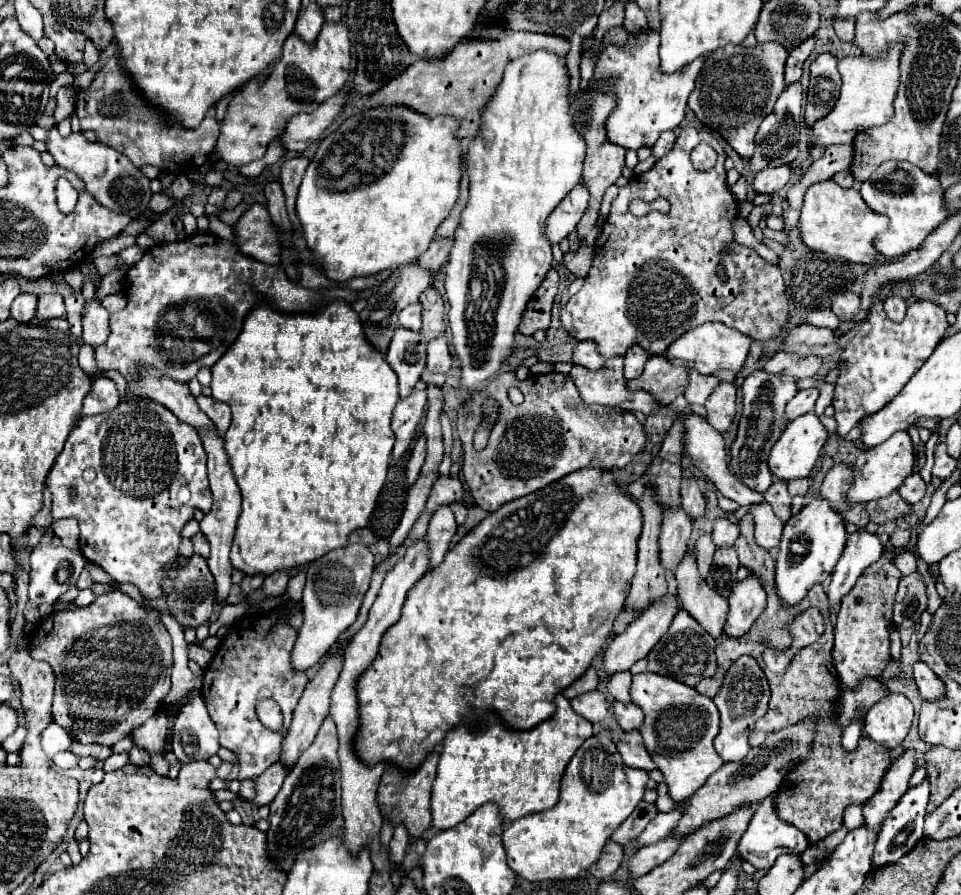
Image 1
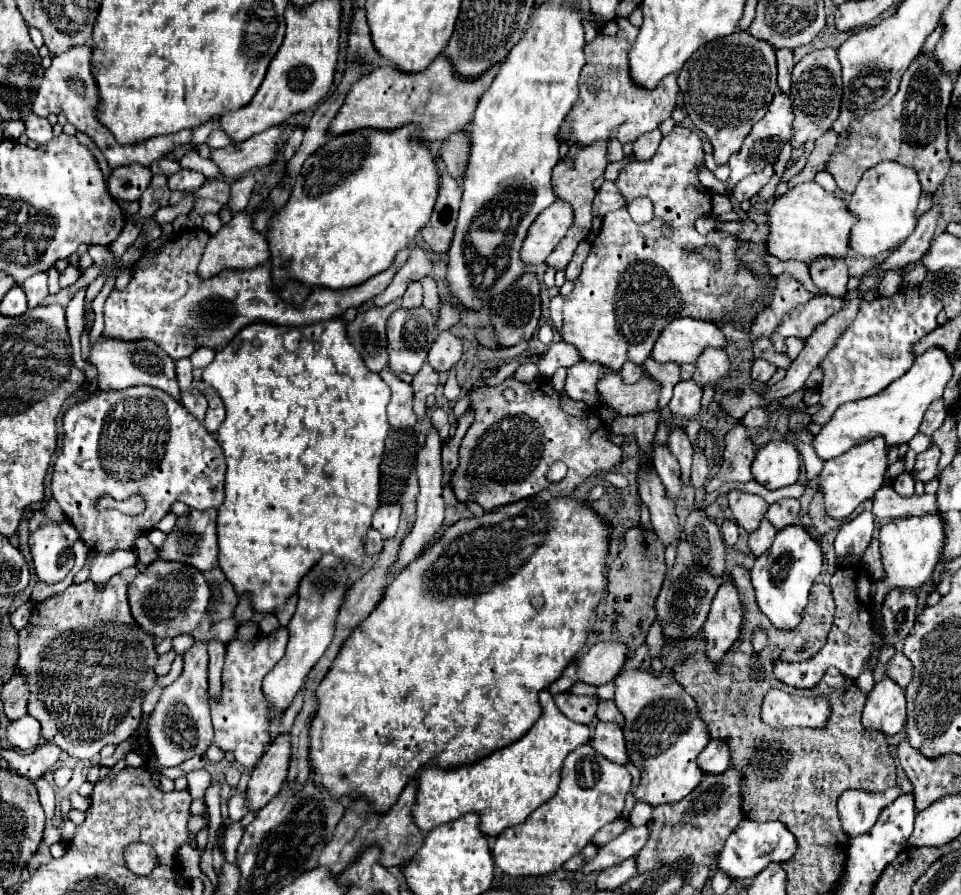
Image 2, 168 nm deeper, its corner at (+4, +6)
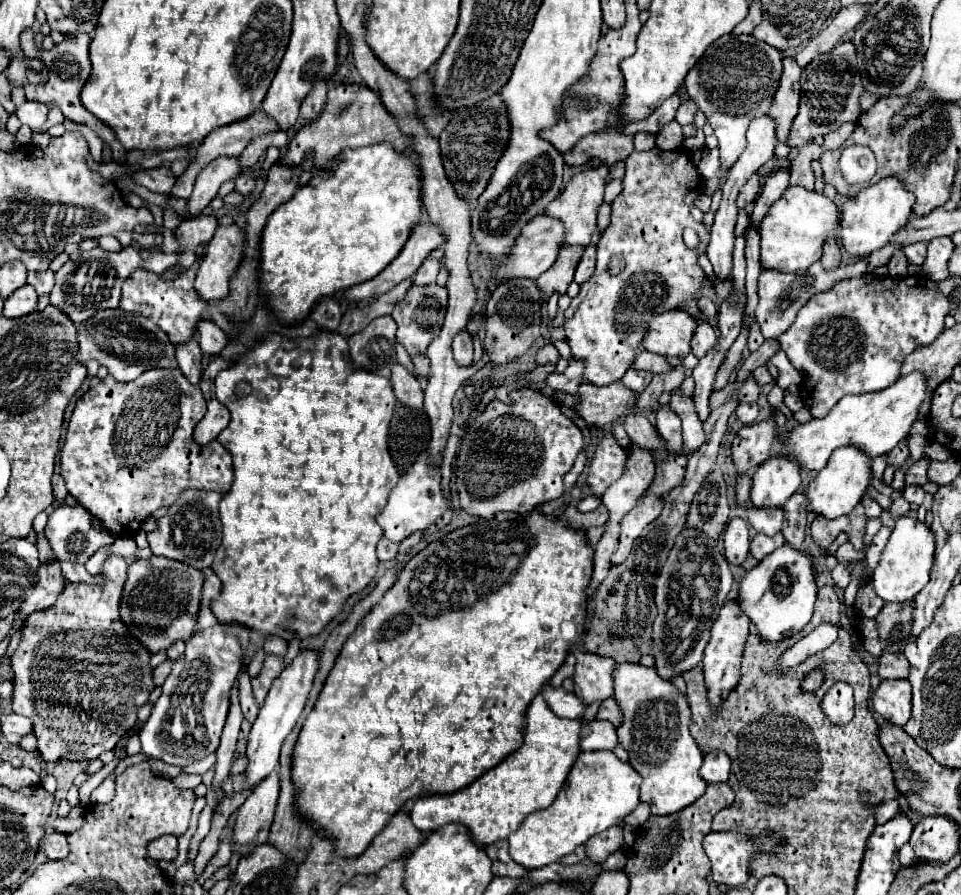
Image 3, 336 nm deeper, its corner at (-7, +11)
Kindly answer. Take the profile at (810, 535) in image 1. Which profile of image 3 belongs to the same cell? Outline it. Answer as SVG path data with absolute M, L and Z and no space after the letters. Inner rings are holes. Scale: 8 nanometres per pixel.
M781 545L757 567L753 567L741 581L739 603L743 611L757 627L759 635L767 641L781 641L799 633L813 615L813 605L817 599L817 579L815 579L815 557L807 551L795 549L793 545Z

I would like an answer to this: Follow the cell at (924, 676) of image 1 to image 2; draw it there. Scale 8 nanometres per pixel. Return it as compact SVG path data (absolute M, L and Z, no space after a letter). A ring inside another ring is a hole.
M896 652L888 664L886 664L886 674L890 680L894 680L898 686L906 688L908 682L912 680L912 662L902 654L902 652Z

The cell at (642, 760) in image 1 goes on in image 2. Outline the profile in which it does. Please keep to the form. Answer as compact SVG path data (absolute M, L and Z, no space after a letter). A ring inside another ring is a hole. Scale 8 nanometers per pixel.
M598 722L596 730L590 738L590 746L596 748L610 762L616 762L616 764L626 764L628 762L622 728L618 724Z

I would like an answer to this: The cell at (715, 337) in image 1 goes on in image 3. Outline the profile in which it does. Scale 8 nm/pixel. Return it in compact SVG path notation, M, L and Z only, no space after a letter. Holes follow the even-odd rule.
M675 309L651 321L645 349L663 357L679 359L691 353L691 339L697 329L697 319L687 311Z

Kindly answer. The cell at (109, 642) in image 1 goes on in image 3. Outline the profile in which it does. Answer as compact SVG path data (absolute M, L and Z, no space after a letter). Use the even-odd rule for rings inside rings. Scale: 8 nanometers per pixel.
M111 555L101 571L107 577L103 587L69 583L57 597L55 605L35 611L25 619L21 643L11 657L15 673L13 711L33 721L37 749L47 761L91 761L97 759L103 751L113 749L119 739L135 727L139 707L147 703L151 691L155 689L153 667L149 665L151 651L129 633L119 615L127 569L129 565L123 557Z

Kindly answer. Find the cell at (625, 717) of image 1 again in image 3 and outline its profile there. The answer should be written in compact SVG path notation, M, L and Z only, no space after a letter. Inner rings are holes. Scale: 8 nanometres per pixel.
M609 697L609 699L605 699L605 701L603 701L603 705L601 705L601 707L599 707L599 711L597 711L597 719L607 719L607 721L615 723L617 727L621 725L623 715L621 715L619 705L617 705L617 701L615 701L613 697Z

